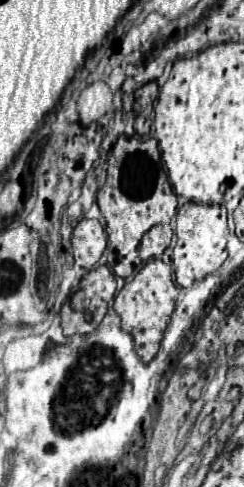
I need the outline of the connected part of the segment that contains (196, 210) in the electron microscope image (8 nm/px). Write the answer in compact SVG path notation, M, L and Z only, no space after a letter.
M187 203L177 211L175 221L177 245L173 251L173 269L175 281L179 287L191 287L195 281L215 273L223 261L227 259L227 209L223 205L201 205L201 203Z

